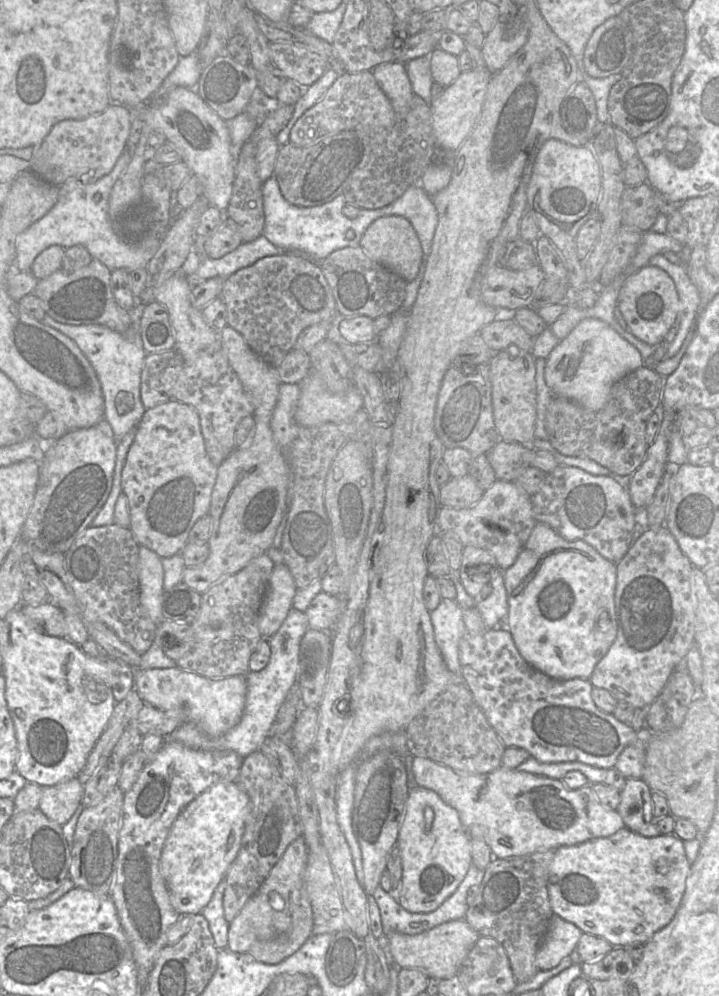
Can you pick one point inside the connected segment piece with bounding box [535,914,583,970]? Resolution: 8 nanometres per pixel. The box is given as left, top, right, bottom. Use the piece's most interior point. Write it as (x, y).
(561, 939)

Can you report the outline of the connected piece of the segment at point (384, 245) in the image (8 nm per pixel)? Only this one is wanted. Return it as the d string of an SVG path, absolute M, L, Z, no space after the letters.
M390 215L376 219L370 224L360 240L360 247L374 261L410 282L418 275L422 261L422 247L419 238L404 217Z

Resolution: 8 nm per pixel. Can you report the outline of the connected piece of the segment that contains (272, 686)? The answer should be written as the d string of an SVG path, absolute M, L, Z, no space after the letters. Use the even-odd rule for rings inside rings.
M292 607L278 631L267 638L271 650L269 662L263 670L248 671L246 674L245 707L235 727L219 737L212 737L200 729L197 724L184 722L169 736L165 736L165 739L180 742L192 749L234 751L243 759L252 752L260 750L263 741L270 735L271 726L289 690L298 682L300 642L308 629L306 614ZM284 635L289 635L287 641L284 641Z

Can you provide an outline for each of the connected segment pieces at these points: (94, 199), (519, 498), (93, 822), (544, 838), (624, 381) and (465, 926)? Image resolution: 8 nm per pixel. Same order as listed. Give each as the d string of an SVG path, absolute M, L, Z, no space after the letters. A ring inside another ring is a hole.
M126 145L126 149L111 172L94 183L84 185L77 180L78 178L70 177L59 186L58 200L51 210L17 236L14 259L16 271L30 271L36 257L52 245L60 245L65 249L82 245L92 258L98 259L110 272L116 269L131 272L146 268L158 251L162 237L140 237L139 239L122 237L116 232L116 224L111 221L108 213L108 201L113 185L130 160Z
M496 480L486 489L480 500L463 509L443 507L436 517L438 533L451 534L465 546L474 546L489 551L498 567L504 571L516 561L536 525L531 496L522 491L513 481Z
M116 786L100 803L84 808L71 847L69 877L76 887L109 895L117 870L118 839L125 793Z
M424 757L413 758L412 772L417 786L433 790L457 810L471 839L484 838L494 854L493 858L523 856L561 846L576 845L593 838L611 836L626 827L617 810L606 808L600 802L591 784L579 789L569 789L562 779L508 769L504 766L487 774L466 774Z
M642 366L613 384L606 404L599 411L591 411L567 398L553 396L545 417L548 441L562 455L589 458L612 474L631 476L646 456L649 446L646 425L662 404L664 379L653 368Z
M465 919L451 920L416 935L387 933L384 945L394 964L401 968L415 968L430 978L449 979L458 975L461 965L480 935Z

